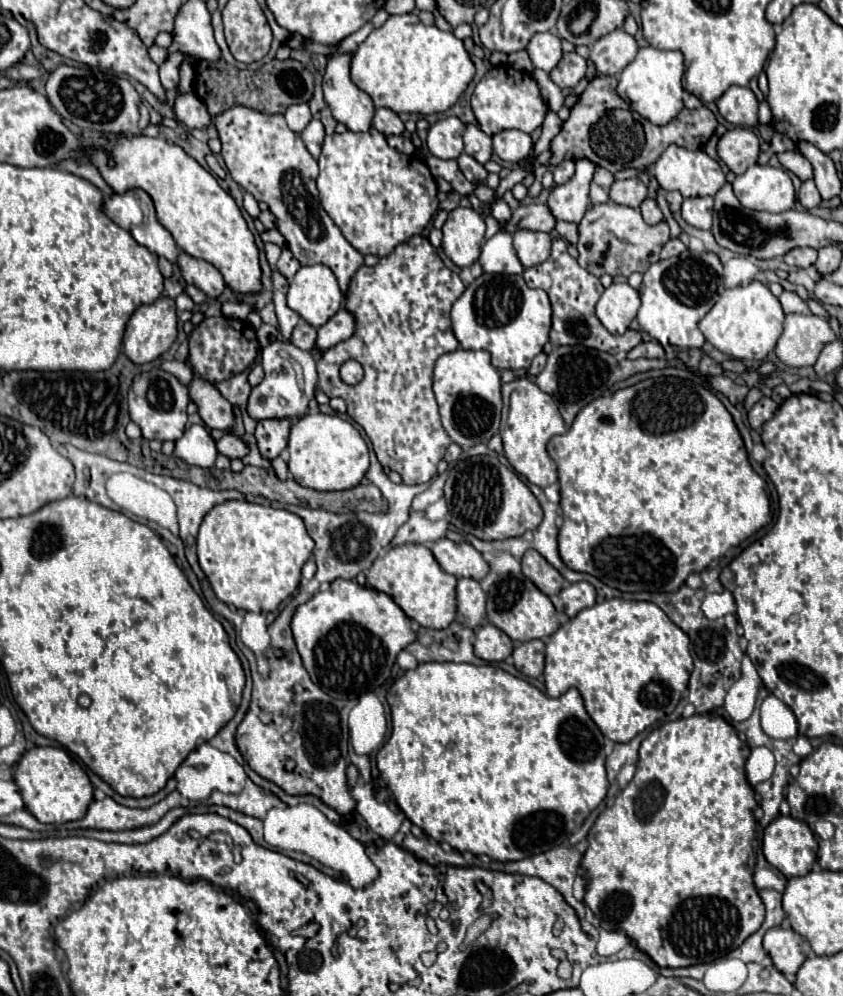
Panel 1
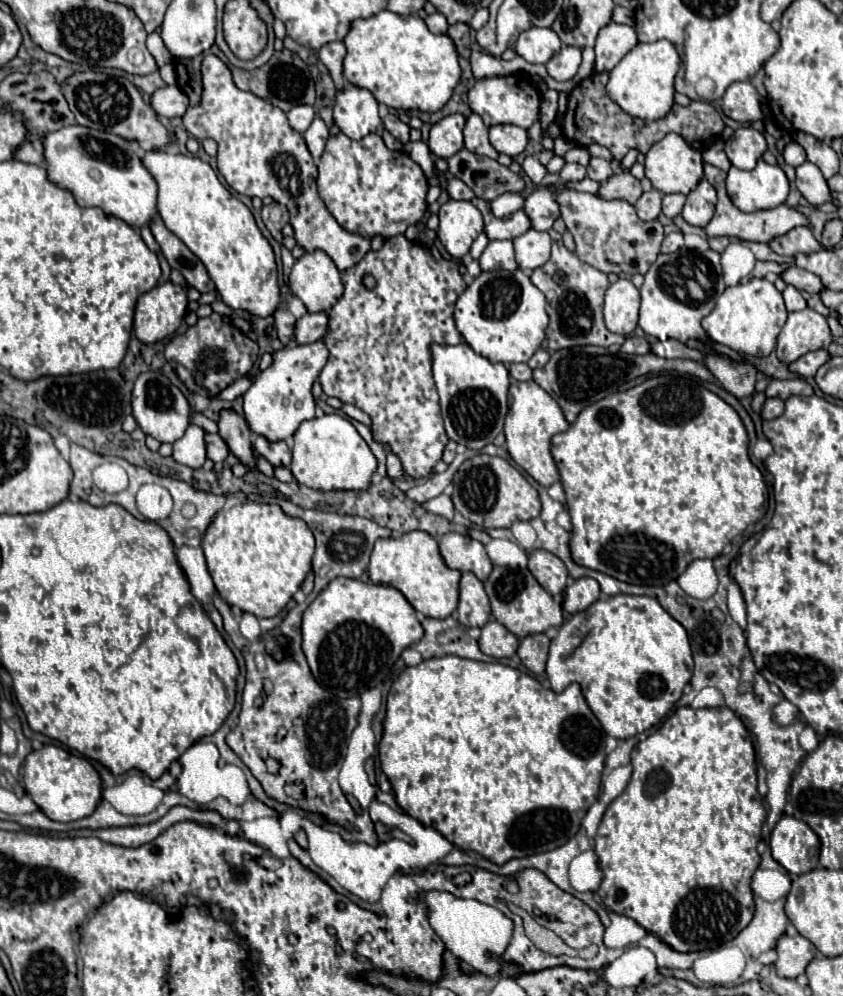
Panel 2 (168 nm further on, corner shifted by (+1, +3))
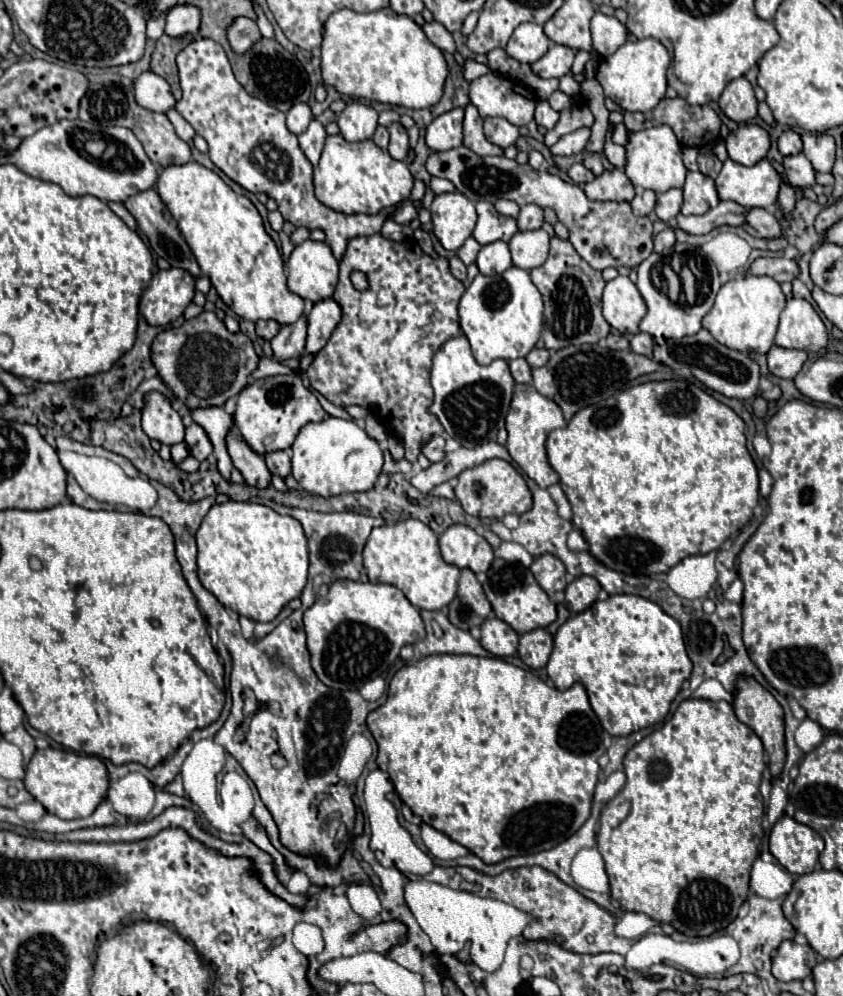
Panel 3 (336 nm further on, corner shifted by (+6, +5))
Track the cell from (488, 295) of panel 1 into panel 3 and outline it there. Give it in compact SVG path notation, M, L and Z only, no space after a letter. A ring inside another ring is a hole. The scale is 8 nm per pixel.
M511 266L501 276L483 276L479 274L471 286L465 290L459 302L461 330L469 338L473 356L479 364L489 364L497 358L513 360L527 356L543 328L543 300L541 292L531 282L527 270Z

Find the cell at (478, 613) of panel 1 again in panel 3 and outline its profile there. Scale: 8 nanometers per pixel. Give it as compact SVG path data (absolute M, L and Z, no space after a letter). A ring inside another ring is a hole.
M463 568L457 596L449 604L449 622L461 630L469 630L471 626L481 626L489 614L491 604L485 598L477 576L469 568Z

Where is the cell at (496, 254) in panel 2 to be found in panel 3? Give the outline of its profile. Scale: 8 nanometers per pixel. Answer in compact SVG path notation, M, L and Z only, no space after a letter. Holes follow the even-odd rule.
M491 242L491 244L483 246L477 256L477 266L479 266L479 272L485 276L499 274L499 272L505 272L507 268L511 268L513 264L511 264L511 254L509 254L507 244Z

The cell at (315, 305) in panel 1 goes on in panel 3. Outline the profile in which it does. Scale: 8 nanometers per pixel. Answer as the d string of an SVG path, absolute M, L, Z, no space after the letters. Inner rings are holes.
M305 240L295 246L287 262L287 288L311 302L333 296L339 262L327 242Z

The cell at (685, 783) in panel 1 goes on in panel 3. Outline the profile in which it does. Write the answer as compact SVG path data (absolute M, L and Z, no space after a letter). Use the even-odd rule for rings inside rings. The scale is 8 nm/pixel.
M683 700L679 704L679 708L675 710L675 714L671 716L671 720L667 720L659 730L655 730L653 734L643 738L639 744L635 744L627 752L623 766L625 766L625 774L627 774L627 784L613 800L609 800L605 804L605 808L601 812L601 826L597 832L597 850L601 852L601 856L605 860L605 868L607 868L609 880L611 880L611 896L627 912L643 912L643 914L651 916L655 922L671 924L687 936L709 936L715 930L725 930L737 918L741 904L747 900L749 872L759 854L757 848L763 838L761 820L765 814L765 806L763 806L763 796L759 792L759 784L761 784L761 776L763 776L763 770L767 768L767 764L765 764L765 752L763 752L761 740L755 736L755 732L749 726L745 726L735 716L733 706L729 702Z

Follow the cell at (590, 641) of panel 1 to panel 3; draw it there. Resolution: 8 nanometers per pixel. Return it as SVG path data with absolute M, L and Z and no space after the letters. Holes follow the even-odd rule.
M635 594L597 600L587 612L571 616L557 630L547 662L547 674L559 690L575 682L587 688L589 702L611 736L629 736L661 722L691 668L679 622L655 602Z

